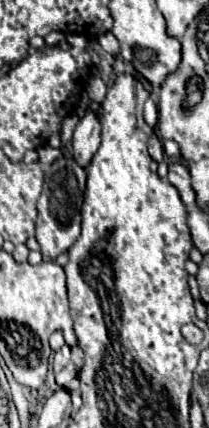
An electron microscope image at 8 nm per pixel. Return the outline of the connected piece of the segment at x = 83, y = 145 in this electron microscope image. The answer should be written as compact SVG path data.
M87 111L87 115L77 123L71 139L75 161L81 167L87 167L99 145L101 145L101 123L93 111Z

